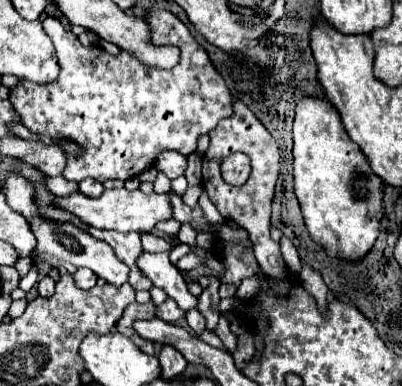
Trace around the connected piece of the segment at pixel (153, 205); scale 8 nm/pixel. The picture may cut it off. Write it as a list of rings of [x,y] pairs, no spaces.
[[[105,190],[99,198],[89,198],[81,192],[75,192],[65,198],[57,198],[57,206],[77,214],[83,222],[95,228],[107,228],[107,230],[117,230],[117,232],[151,232],[159,222],[171,220],[173,218],[173,206],[169,194],[143,194],[141,190]]]

